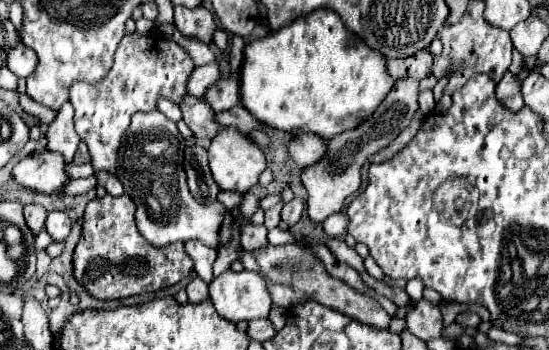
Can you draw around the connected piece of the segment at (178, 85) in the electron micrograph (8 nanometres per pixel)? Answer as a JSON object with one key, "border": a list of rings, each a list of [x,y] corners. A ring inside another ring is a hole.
{"border":[[[133,32],[129,36],[123,36],[123,40],[119,42],[115,64],[105,80],[101,80],[99,84],[75,82],[71,86],[69,102],[75,108],[75,128],[89,148],[91,164],[95,170],[115,172],[117,150],[121,144],[121,136],[131,122],[131,116],[139,110],[153,110],[159,96],[181,102],[181,98],[187,94],[187,78],[191,70],[193,60],[177,42],[165,40],[163,36],[153,38],[153,34],[141,36]]]}

